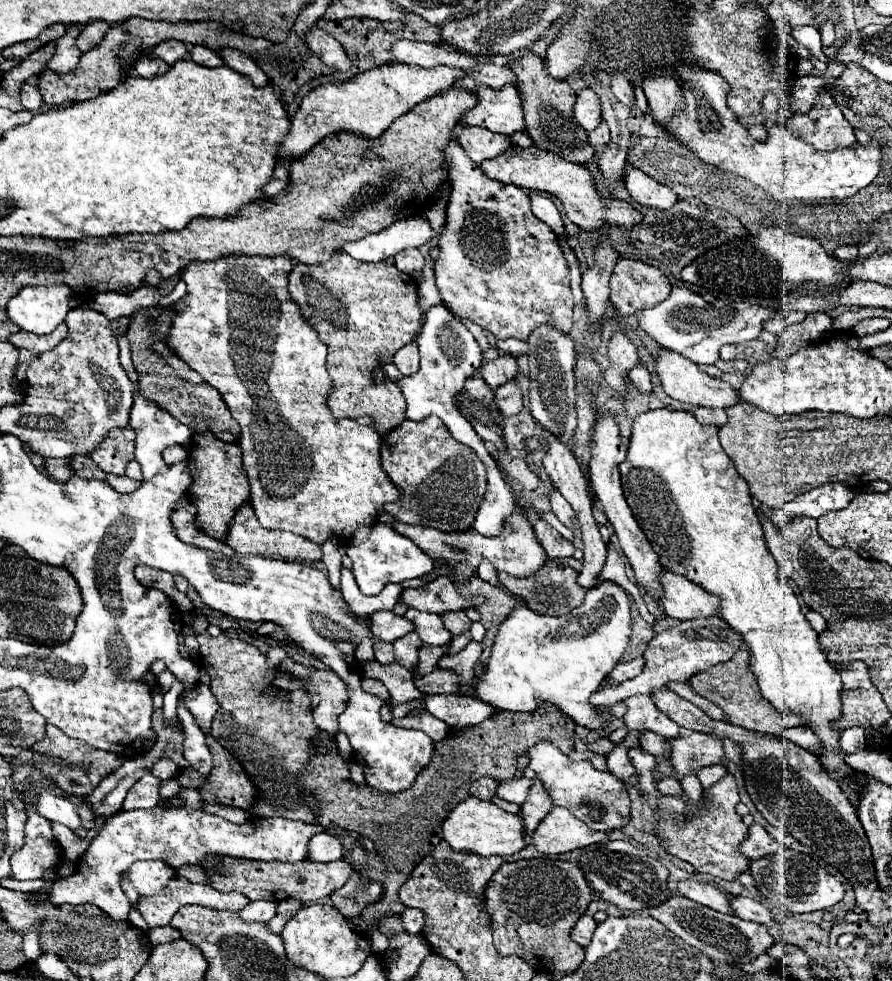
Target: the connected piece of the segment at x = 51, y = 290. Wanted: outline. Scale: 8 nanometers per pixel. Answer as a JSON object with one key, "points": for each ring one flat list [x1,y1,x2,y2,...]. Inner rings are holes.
{"points":[[26,286,8,302,8,318,18,328,50,334,64,322,76,298,66,286]]}

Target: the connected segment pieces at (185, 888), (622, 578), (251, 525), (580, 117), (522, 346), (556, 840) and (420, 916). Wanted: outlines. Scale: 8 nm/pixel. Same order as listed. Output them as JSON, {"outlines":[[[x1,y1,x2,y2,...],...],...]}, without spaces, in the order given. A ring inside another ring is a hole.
{"outlines":[[[174,876,174,880,170,880,162,896,152,896,150,900,140,898,138,910,150,928,158,928,158,926,170,924,178,908,188,906,188,904,200,904,200,906,214,908,214,910,238,912,248,902,250,900,242,896,240,892,218,892,212,886,192,884,182,876]],[[608,542,606,545,608,550,608,557,602,571,598,576,599,581,610,580,616,582,616,584,624,588,624,590,633,596,640,615,651,626,653,626,654,618,652,615,650,615,638,587,633,584,626,576,623,557,615,550,610,542]],[[244,504,236,516,234,522,228,530,228,538,226,544,240,554,262,554,262,556,270,556,270,558,282,558,282,560,294,560,294,562,308,562,308,564,318,564,322,560,322,550,318,544,292,534,292,532,282,532,282,530,266,530,258,524,258,520,254,514,254,510]],[[582,88,580,94,576,96,576,106,574,106,574,116,586,132,592,132,602,122,600,98,590,92,592,92,590,88]],[[506,338,506,340,500,340,498,342,498,348,506,354,512,354,512,356,522,356,528,352,528,344,522,342,522,340,516,340,516,338]],[[552,808,532,834,532,844,546,856,570,852,606,840,606,832,588,828,584,822,566,812,566,808]],[[406,908,402,914,402,926,410,934,420,934,424,928,424,912,418,908]]]}

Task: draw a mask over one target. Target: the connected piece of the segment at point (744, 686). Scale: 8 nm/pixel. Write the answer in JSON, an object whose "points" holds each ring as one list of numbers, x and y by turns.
{"points":[[740,648,740,652,734,654,732,660,716,664,712,668,708,668,706,672,698,672,690,678,690,686,694,688,694,692,698,692,700,696,708,698,710,702,718,704,730,718,732,724,754,730,754,732,764,732,764,734,780,734,782,728,792,728,792,726,804,726,804,718,798,714,788,714,782,716,780,712,776,712,774,706,770,706,770,702,760,696,760,688,758,688,758,680,754,676,754,672,750,670,750,650,748,648]]}

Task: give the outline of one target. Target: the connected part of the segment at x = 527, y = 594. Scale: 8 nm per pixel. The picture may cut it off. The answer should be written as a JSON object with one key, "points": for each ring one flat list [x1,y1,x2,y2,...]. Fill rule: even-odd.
{"points":[[546,562,546,568,542,568,542,572,538,572,538,576,530,576,530,580,518,580,516,576,508,576,506,572,498,572,502,584,506,588,510,588,514,594,522,596,530,608,534,608,536,612,548,614,548,616,558,616,558,614,566,614,578,606,582,606,584,602,584,594,586,590,578,584,578,572,570,566,564,566,560,562]]}

